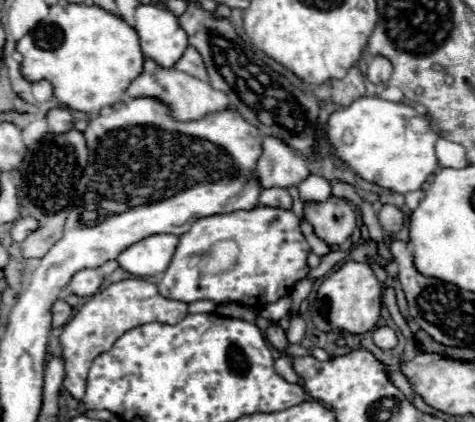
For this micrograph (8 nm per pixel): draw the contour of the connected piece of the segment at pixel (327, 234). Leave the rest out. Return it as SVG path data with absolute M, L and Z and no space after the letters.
M330 196L324 202L304 202L304 220L328 246L344 244L356 228L356 212L348 200Z

